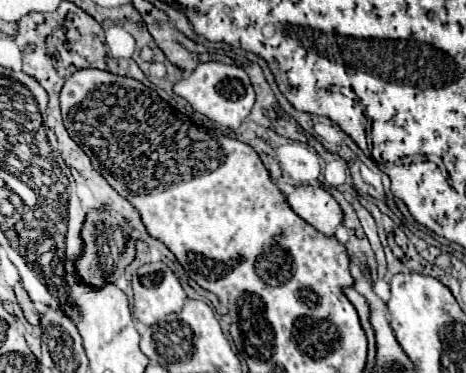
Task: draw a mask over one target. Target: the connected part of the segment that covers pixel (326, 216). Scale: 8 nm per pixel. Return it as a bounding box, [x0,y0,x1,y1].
[285,184,343,236]

